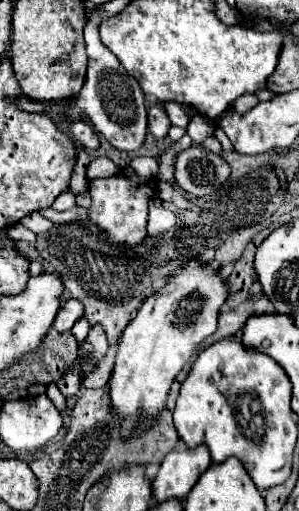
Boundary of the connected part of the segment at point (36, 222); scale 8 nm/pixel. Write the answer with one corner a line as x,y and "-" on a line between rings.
31,212
31,214
27,214
25,218
21,218
21,220
19,220
19,224
23,224
25,228
29,228
29,230
31,230
31,232
35,232
35,234
54,232
57,229
56,224
43,218
39,212

